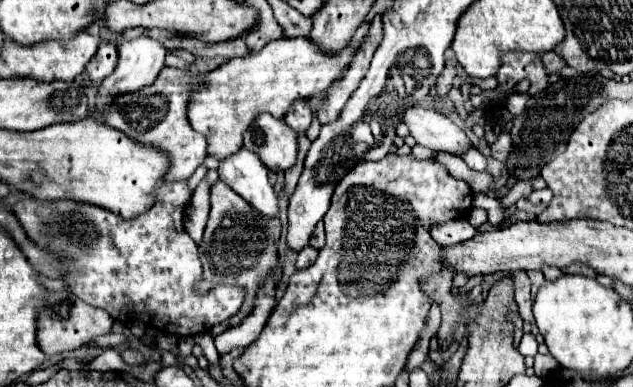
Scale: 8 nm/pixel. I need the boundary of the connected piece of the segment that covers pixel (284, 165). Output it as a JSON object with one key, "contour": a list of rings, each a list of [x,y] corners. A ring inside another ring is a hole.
{"contour":[[[264,113],[258,115],[252,127],[244,133],[244,147],[258,153],[268,169],[288,171],[296,163],[296,133],[284,123]]]}

